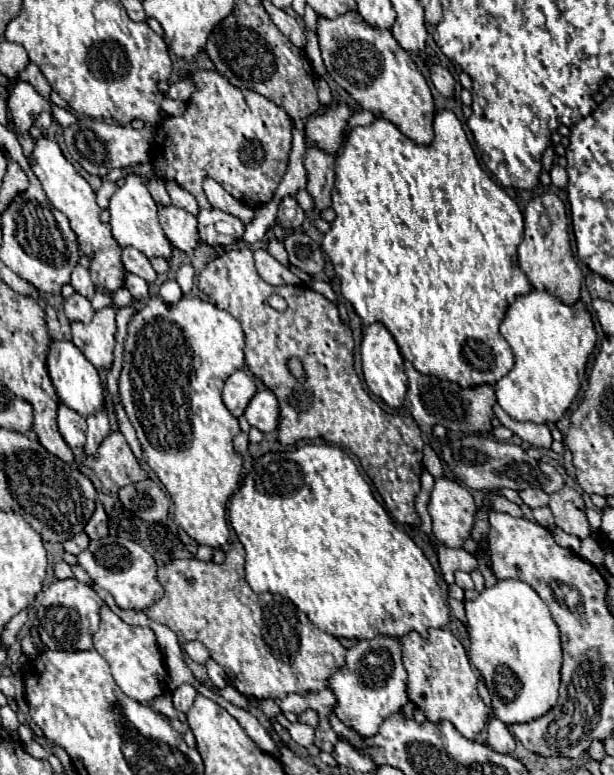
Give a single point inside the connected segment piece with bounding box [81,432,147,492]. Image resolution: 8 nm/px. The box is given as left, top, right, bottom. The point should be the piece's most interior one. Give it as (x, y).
(114, 464)

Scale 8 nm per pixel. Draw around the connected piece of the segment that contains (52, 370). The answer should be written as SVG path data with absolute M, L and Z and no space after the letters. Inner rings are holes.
M51 340L49 354L47 354L47 370L49 378L53 382L53 388L63 404L79 412L81 416L93 414L97 408L103 406L103 386L101 378L95 370L95 366L79 352L79 348L73 342L67 340Z

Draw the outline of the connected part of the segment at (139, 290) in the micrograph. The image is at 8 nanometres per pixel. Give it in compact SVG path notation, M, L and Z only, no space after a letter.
M127 272L124 280L124 286L129 290L135 300L149 297L148 284L137 275Z

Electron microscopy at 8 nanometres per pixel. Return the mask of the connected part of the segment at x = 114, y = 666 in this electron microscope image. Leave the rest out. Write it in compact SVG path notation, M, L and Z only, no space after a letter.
M103 604L101 606L101 626L99 626L97 634L93 636L93 646L107 660L115 682L129 698L133 698L141 704L147 704L153 698L161 696L169 674L167 674L165 662L163 662L163 654L157 646L155 634L149 626L145 626L145 628L129 626L117 614L113 614L107 604Z

